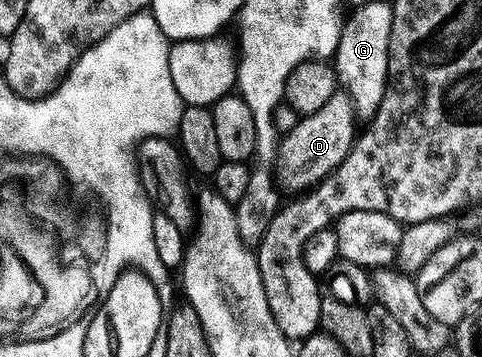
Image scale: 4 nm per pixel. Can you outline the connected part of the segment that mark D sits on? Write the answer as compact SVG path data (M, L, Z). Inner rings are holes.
M337 90L326 106L314 110L314 114L297 119L294 130L283 133L278 146L278 161L274 166L278 184L285 193L299 194L325 180L351 152L356 143L356 101L351 93Z

